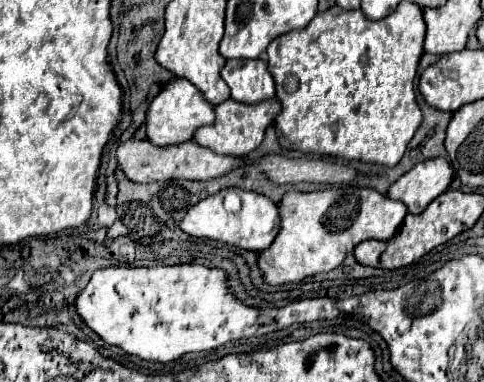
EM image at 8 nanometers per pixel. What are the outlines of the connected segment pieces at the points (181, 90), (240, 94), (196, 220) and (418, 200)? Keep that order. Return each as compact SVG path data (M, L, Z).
M173 79L167 83L161 93L151 101L147 109L147 139L155 145L167 147L167 145L177 145L191 141L195 137L195 131L205 125L215 123L215 107L205 101L201 91L187 79Z
M229 59L221 71L223 81L231 89L231 99L241 103L259 103L275 97L275 83L265 59Z
M219 191L217 195L211 195L207 199L203 199L201 203L197 203L197 207L191 207L187 211L185 219L181 221L181 229L191 237L215 239L215 241L235 245L235 247L241 247L247 251L255 251L255 253L265 251L281 229L281 215L279 215L277 205L265 195L251 193L251 191L237 191L239 199L241 199L241 209L237 213L229 213L223 207L225 193L227 191Z
M427 159L395 181L387 197L405 203L409 213L423 213L435 197L449 189L451 179L453 169L445 159Z

